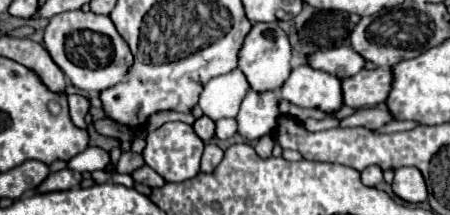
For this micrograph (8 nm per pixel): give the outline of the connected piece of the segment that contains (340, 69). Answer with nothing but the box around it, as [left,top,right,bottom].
[308,47,366,79]

